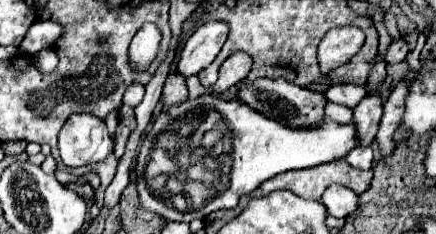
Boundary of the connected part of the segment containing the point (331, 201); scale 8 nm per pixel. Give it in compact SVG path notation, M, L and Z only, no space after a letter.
M341 184L329 186L321 196L321 202L325 204L327 212L335 218L345 218L357 210L357 194Z

